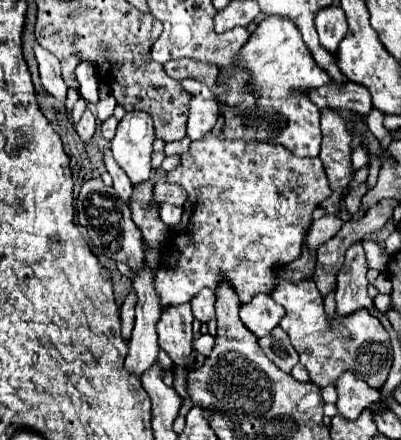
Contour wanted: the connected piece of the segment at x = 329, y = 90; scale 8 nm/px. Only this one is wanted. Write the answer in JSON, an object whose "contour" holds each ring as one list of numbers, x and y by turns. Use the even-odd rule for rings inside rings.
{"contour":[[348,81,342,89,334,83,322,85,316,91,310,91,310,99,320,109,348,109,360,115,368,115,372,111,372,99,364,85]]}

